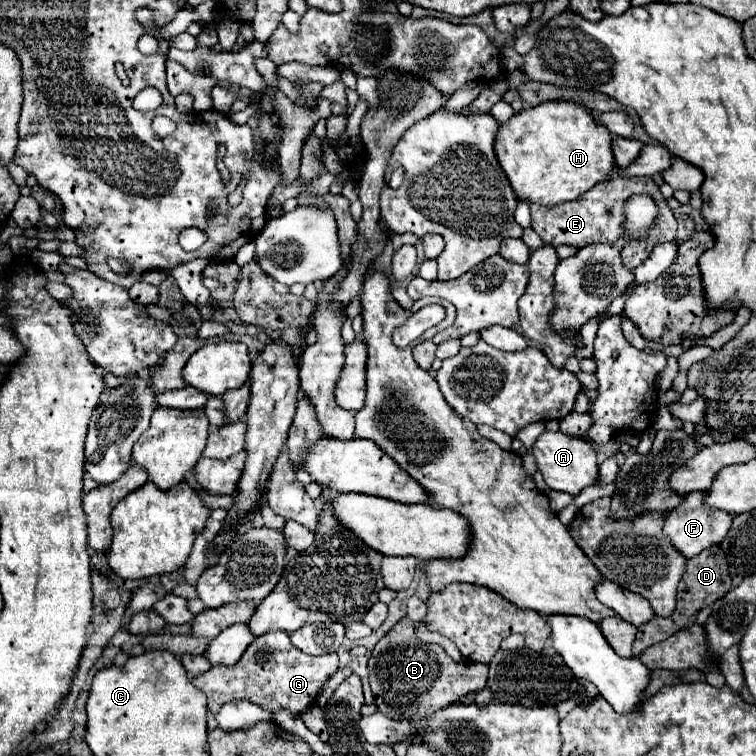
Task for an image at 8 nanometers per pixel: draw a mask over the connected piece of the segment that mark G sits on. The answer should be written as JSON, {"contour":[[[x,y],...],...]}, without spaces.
{"contour":[[[272,631],[256,637],[236,665],[212,667],[204,675],[194,677],[192,685],[206,693],[208,713],[212,715],[216,715],[224,703],[236,699],[248,699],[270,713],[290,711],[292,715],[302,715],[316,703],[322,687],[330,679],[330,657],[334,657],[334,653],[322,657],[306,655],[292,645],[288,633]]]}

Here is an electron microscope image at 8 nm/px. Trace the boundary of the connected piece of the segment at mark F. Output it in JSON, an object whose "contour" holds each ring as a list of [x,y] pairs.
{"contour":[[[702,491],[688,493],[684,497],[684,503],[680,503],[680,507],[672,509],[664,519],[664,527],[662,527],[664,535],[672,541],[672,545],[686,559],[698,555],[702,549],[708,549],[710,545],[718,545],[726,537],[726,533],[728,533],[728,529],[732,525],[732,515],[728,515],[728,513],[720,511],[720,509],[710,509],[710,507],[702,505],[702,497],[704,497]]]}

